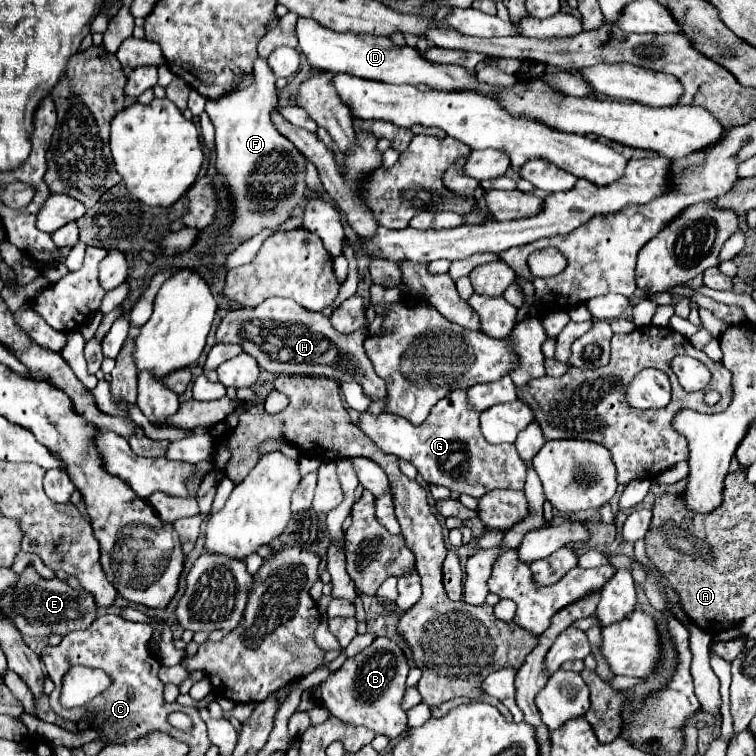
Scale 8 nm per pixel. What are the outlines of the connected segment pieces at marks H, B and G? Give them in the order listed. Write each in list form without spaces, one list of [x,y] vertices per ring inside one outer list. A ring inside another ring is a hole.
[[[269,297],[255,307],[231,309],[221,325],[217,327],[217,343],[237,343],[253,355],[261,369],[267,369],[275,375],[325,375],[335,381],[357,381],[363,385],[365,393],[373,401],[387,395],[385,381],[377,377],[363,341],[367,327],[361,327],[355,333],[337,333],[331,321],[323,313],[307,311],[297,305],[293,299]]]
[[[377,637],[365,651],[357,657],[349,657],[327,677],[327,681],[319,685],[321,707],[347,725],[363,725],[375,733],[395,739],[407,729],[407,713],[401,707],[407,673],[409,663],[403,649],[389,637]]]
[[[455,389],[447,397],[443,397],[431,409],[429,417],[417,427],[411,425],[409,421],[405,421],[403,417],[397,417],[395,413],[385,413],[385,411],[379,415],[373,415],[371,411],[363,411],[357,421],[357,427],[369,439],[373,439],[373,443],[379,445],[385,453],[391,453],[391,455],[397,455],[399,459],[411,461],[427,483],[445,485],[447,489],[451,489],[455,493],[469,493],[471,497],[479,499],[481,495],[485,495],[493,489],[523,489],[523,485],[525,485],[527,467],[521,461],[521,457],[517,455],[515,445],[493,445],[493,443],[485,441],[485,437],[479,429],[479,411],[475,411],[473,405],[469,405],[467,389]]]

